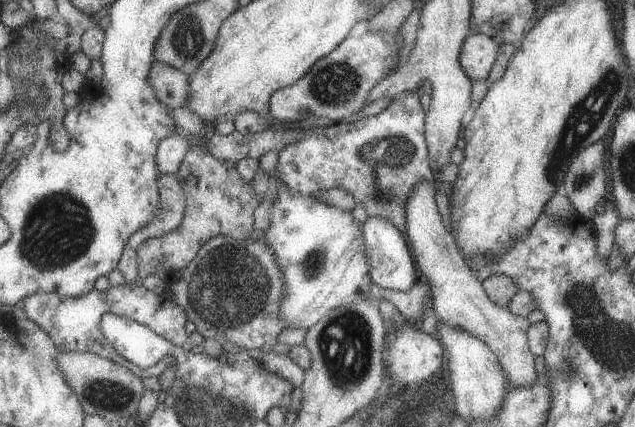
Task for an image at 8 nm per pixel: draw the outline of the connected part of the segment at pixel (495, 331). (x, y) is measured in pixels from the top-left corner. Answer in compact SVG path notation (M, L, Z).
M416 182L404 204L404 230L412 246L412 256L422 274L428 278L433 300L433 312L438 321L460 328L466 334L484 342L500 362L510 387L534 386L539 376L534 370L534 355L530 354L527 332L530 323L526 318L514 316L506 308L494 306L486 296L470 267L466 266L452 235L446 231L434 202L434 184Z

